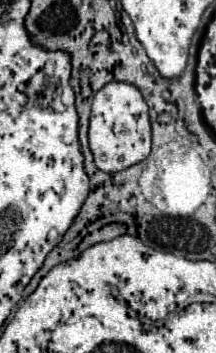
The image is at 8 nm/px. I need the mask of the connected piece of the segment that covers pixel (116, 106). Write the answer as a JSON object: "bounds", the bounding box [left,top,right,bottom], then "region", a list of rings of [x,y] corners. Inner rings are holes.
{"bounds":[89,82,151,174],"region":[[[111,82],[95,94],[89,120],[89,148],[93,152],[95,166],[109,174],[139,164],[149,156],[151,152],[149,112],[141,92],[135,86],[125,82]]]}

